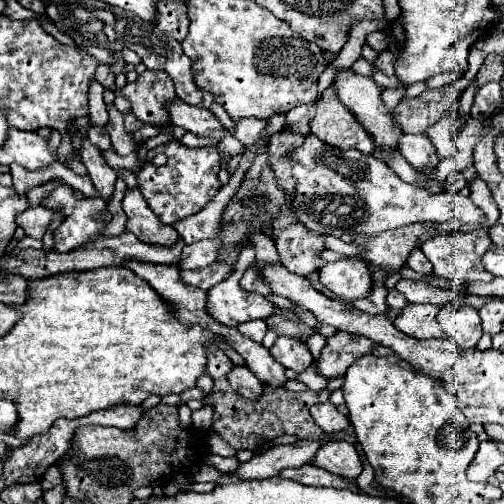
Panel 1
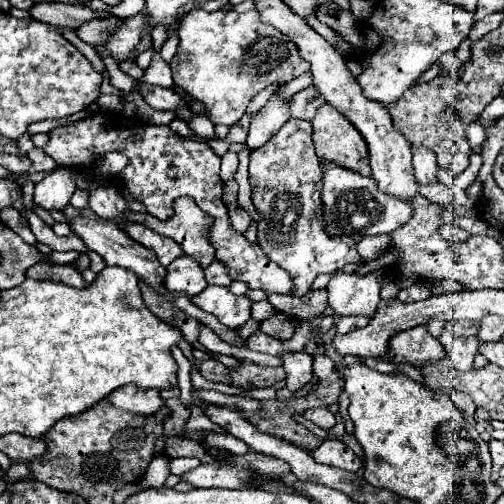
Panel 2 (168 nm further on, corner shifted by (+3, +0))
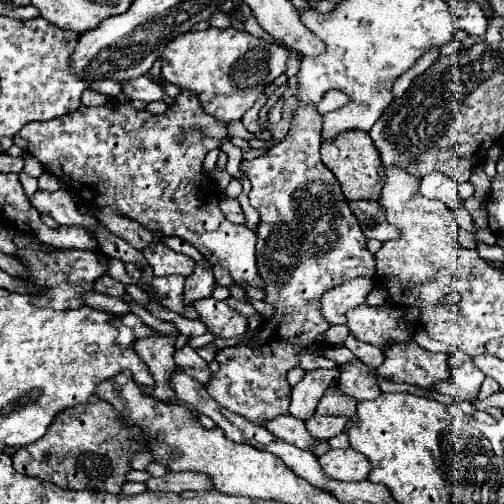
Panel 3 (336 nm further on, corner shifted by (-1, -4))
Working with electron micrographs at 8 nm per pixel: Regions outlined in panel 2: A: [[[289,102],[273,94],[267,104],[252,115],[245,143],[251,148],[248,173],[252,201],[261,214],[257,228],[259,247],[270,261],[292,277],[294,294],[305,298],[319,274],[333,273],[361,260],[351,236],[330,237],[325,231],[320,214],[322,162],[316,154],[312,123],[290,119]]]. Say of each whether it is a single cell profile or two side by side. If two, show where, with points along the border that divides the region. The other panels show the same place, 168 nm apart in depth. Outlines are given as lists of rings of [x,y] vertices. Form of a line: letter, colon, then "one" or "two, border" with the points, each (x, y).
A: two, border (290, 119), (262, 145), (251, 150)

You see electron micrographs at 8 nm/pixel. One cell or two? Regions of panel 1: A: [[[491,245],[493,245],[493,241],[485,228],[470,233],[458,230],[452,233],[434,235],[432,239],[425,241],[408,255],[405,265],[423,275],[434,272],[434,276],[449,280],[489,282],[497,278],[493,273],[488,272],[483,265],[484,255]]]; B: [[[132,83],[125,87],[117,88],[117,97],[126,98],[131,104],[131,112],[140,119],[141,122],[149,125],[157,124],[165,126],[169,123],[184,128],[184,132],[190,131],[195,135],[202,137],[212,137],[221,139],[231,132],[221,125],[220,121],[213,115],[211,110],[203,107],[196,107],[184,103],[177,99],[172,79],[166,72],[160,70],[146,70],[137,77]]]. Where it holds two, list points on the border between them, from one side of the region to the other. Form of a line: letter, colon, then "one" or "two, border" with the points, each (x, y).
A: two, border (419, 248), (432, 265), (433, 271)
B: two, border (176, 99), (169, 100), (163, 106), (168, 115), (169, 122)

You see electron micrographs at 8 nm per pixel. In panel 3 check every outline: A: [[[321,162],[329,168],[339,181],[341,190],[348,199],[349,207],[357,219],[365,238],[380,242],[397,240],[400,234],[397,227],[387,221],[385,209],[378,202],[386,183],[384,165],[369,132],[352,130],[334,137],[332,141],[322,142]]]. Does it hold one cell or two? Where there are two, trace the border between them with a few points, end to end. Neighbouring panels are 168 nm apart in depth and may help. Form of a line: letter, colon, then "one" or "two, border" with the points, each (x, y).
A: two, border (349, 202), (358, 199), (369, 199), (377, 202)

